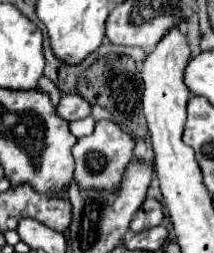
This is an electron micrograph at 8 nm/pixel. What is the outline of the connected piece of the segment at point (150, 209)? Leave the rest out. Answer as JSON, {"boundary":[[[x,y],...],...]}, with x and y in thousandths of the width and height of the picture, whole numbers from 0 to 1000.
{"boundary":[[[696,775],[668,814],[640,830],[631,862],[612,870],[612,909],[659,917],[678,901],[715,901],[734,885],[762,885],[762,814],[734,783]]]}

